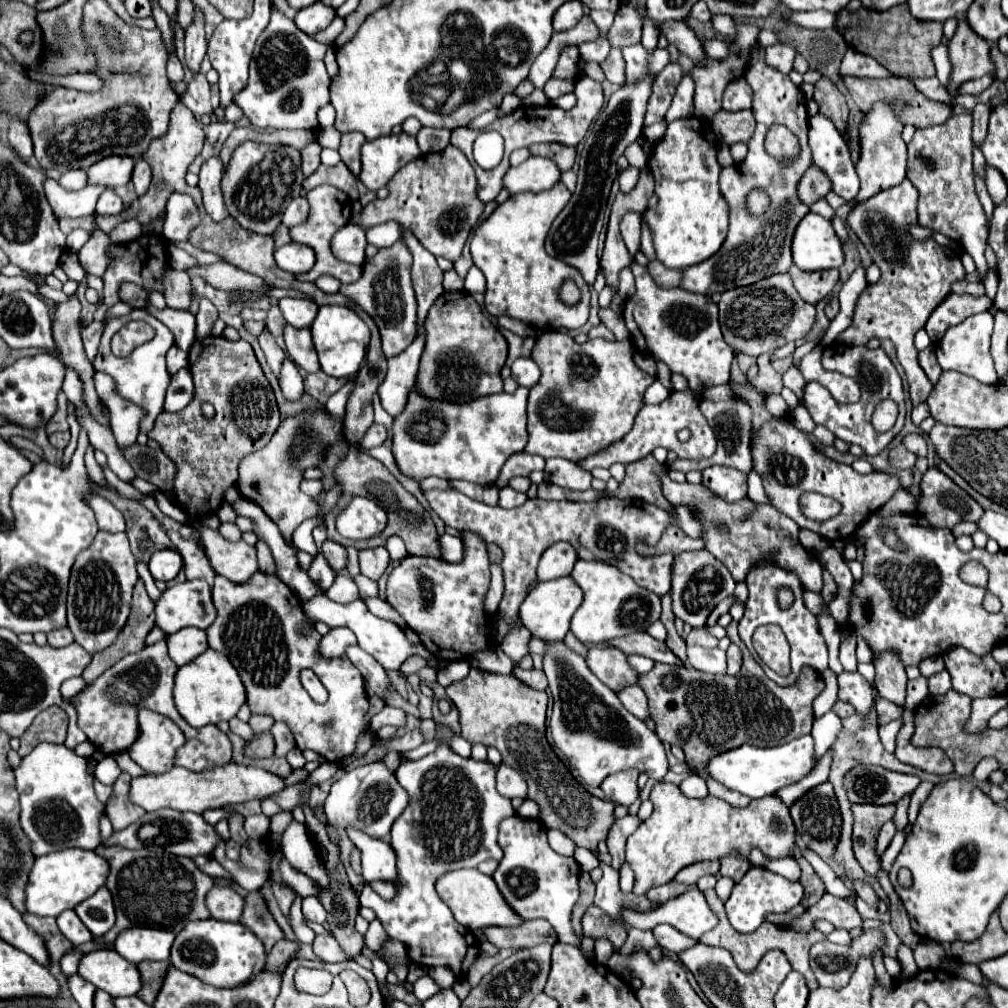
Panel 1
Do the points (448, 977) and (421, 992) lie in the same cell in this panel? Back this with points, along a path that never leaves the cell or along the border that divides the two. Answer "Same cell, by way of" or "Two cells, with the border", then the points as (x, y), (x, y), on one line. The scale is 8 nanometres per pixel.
Two cells, with the border (427, 973), (435, 980), (436, 984), (438, 984), (438, 986), (442, 988), (442, 990)

